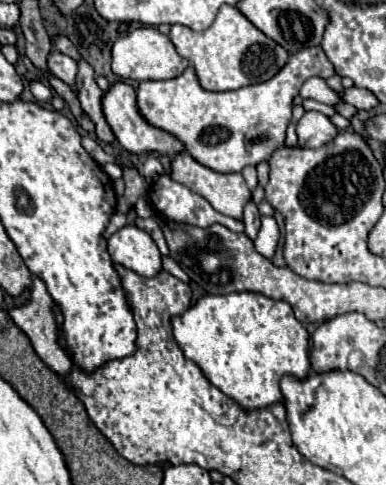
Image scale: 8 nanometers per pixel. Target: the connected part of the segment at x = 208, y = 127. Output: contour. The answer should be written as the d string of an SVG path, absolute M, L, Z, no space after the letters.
M311 46L311 48L295 52L289 58L289 62L281 68L281 72L277 76L273 76L271 80L259 82L253 86L245 86L239 90L231 90L231 92L203 90L197 82L197 74L195 74L193 66L189 66L177 78L141 82L137 88L137 108L139 108L139 114L151 126L161 128L161 130L173 134L175 138L181 138L181 144L185 146L185 150L189 154L193 154L193 158L197 158L197 162L201 162L203 166L209 166L211 170L217 170L217 172L241 172L249 164L257 166L259 162L269 160L273 150L277 150L285 144L285 130L291 120L291 100L299 94L303 82L311 76L329 78L333 74L335 74L333 64L327 60L325 52L319 46Z

